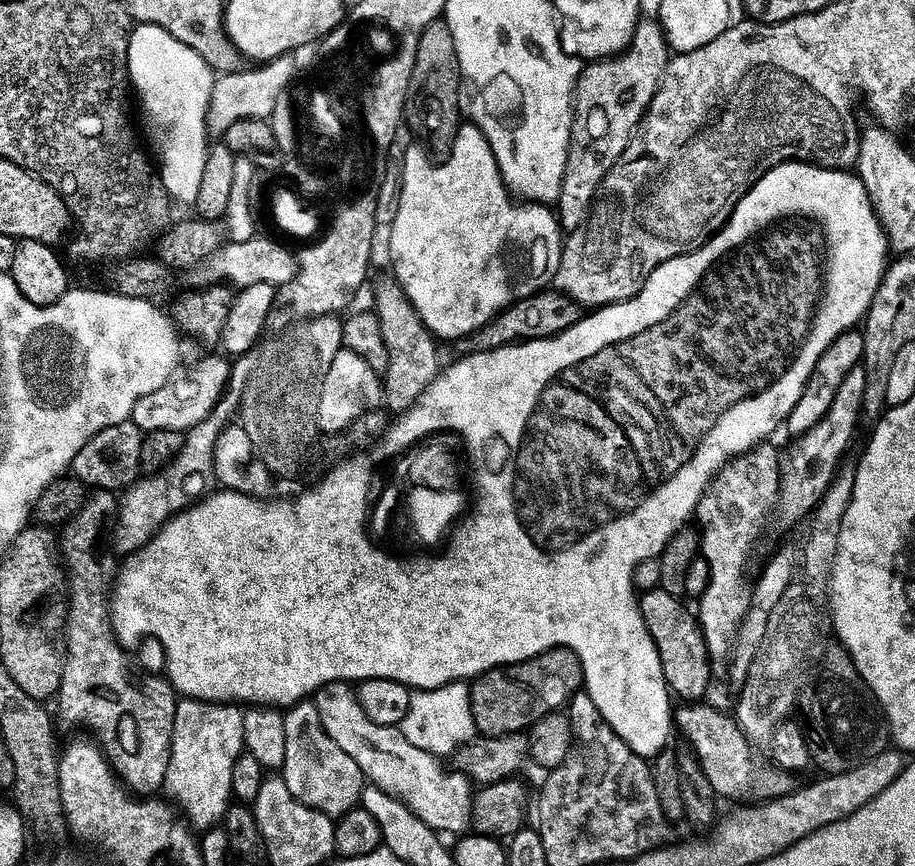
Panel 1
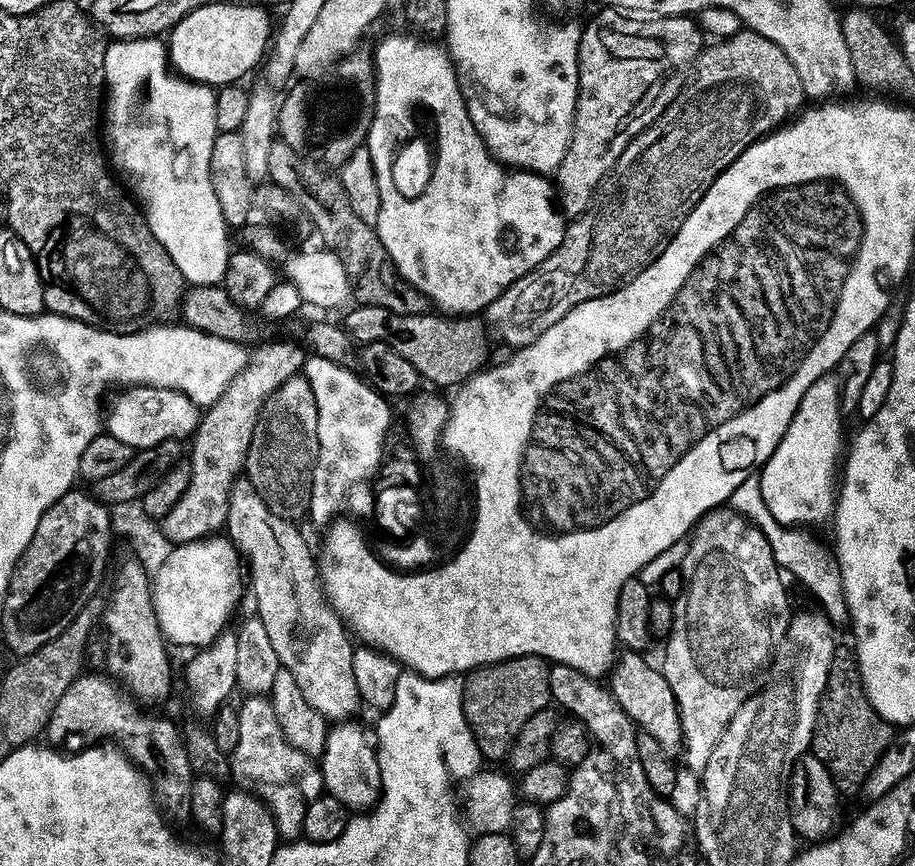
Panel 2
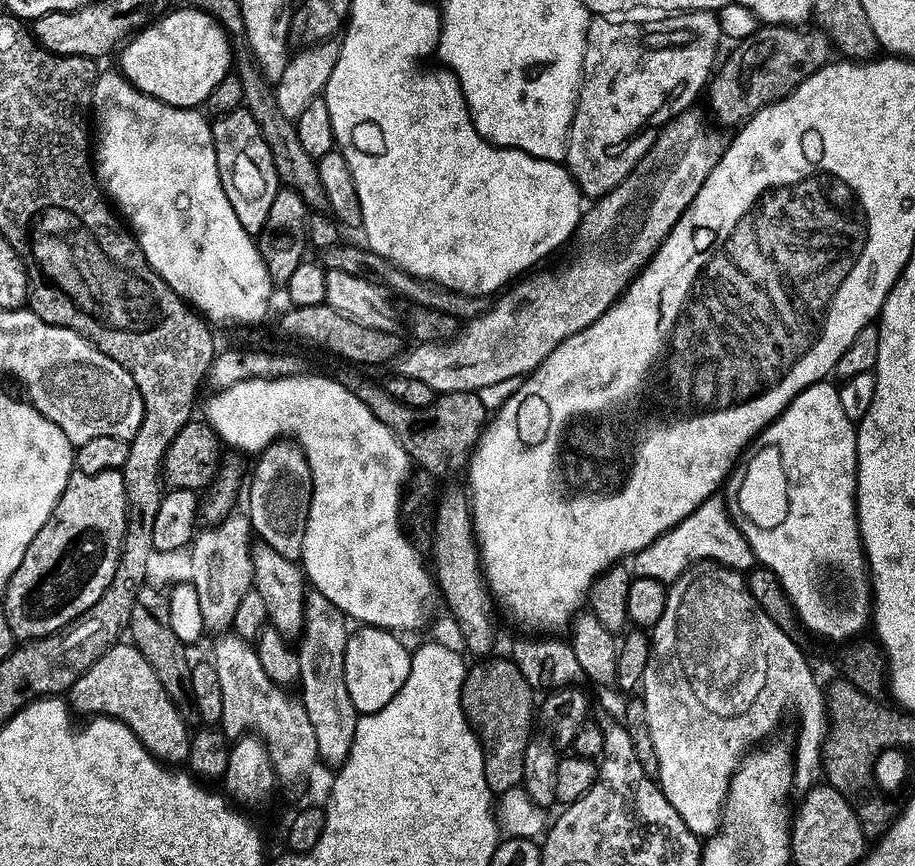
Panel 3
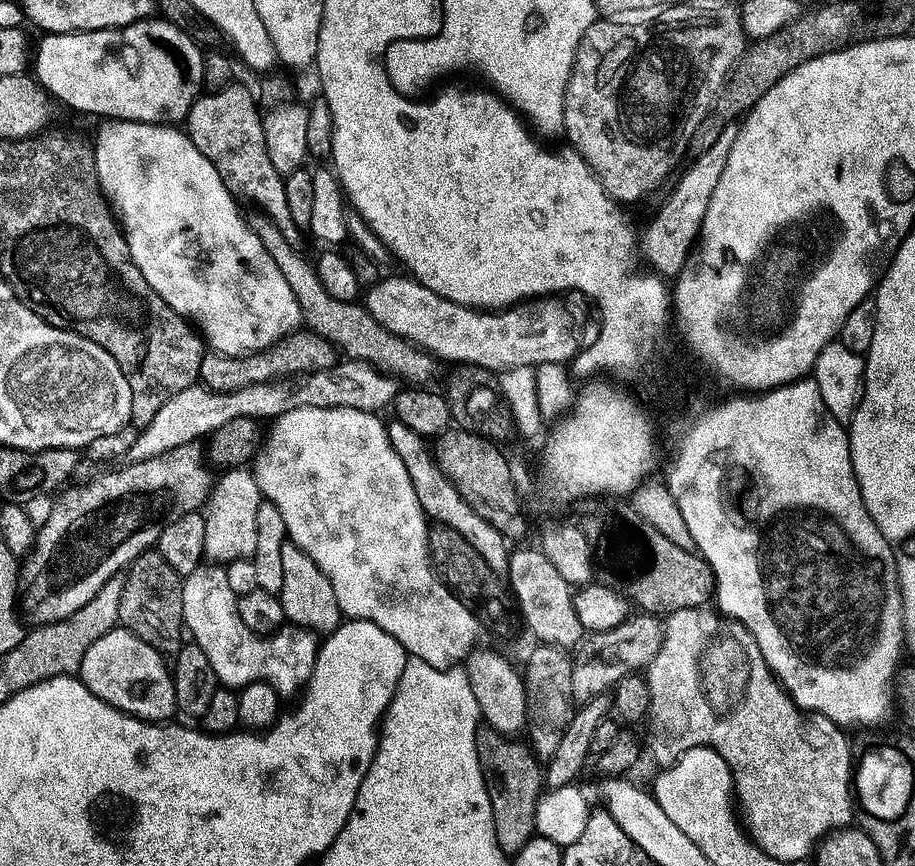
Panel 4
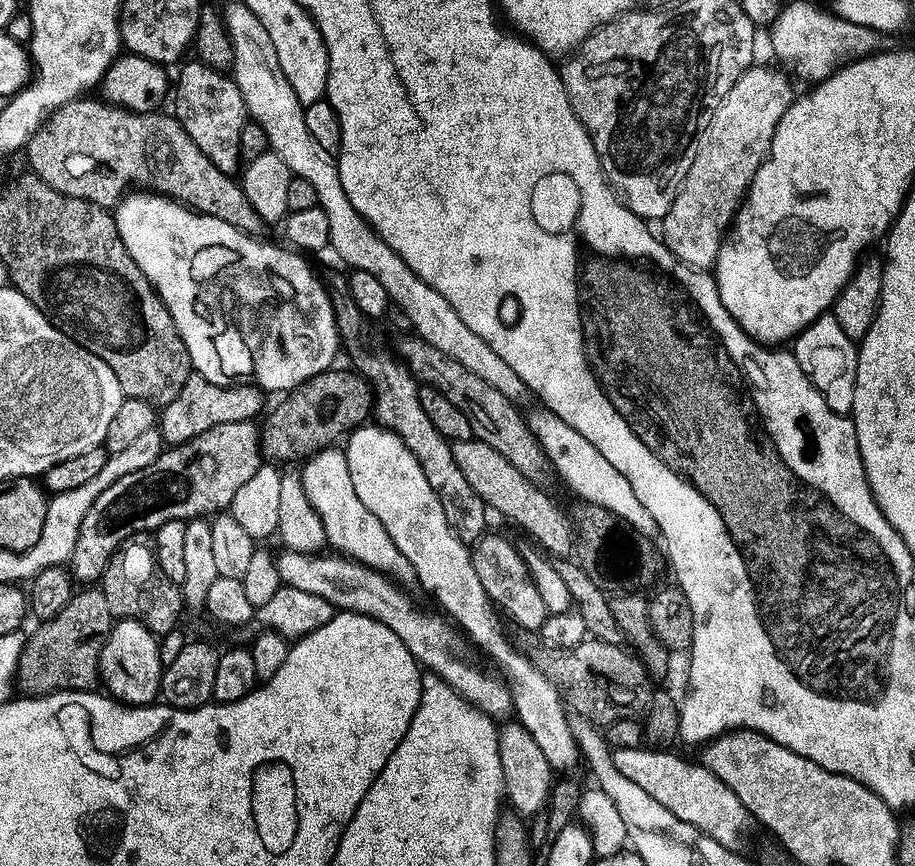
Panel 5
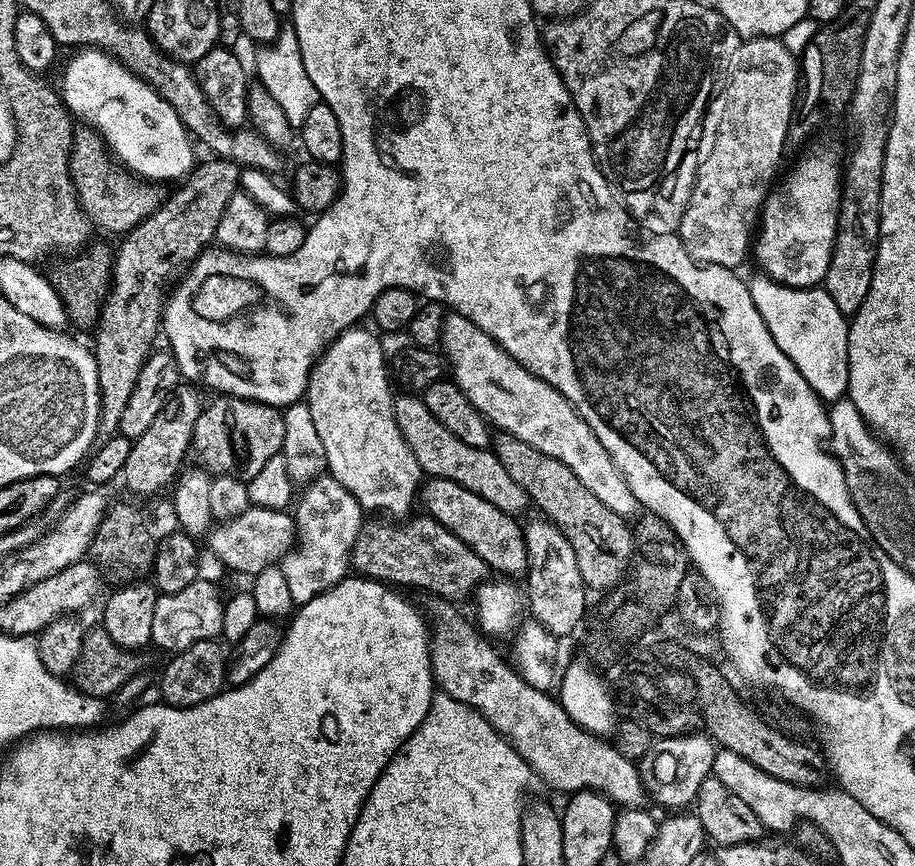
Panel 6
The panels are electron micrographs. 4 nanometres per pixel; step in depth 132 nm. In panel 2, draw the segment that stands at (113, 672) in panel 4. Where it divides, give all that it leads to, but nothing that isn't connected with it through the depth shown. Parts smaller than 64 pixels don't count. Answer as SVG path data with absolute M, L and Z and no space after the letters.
M99 674L100 676L88 675L80 675L74 682L74 686L70 686L70 690L66 690L62 702L58 702L58 710L54 710L54 718L50 718L46 729L47 739L52 739L53 741L49 741L56 746L60 746L63 740L68 740L71 736L89 736L90 739L94 740L92 742L111 742L144 773L148 783L152 785L156 802L161 809L173 821L187 821L192 815L190 794L194 794L194 782L198 777L192 770L192 763L184 745L185 737L182 732L179 732L170 721L146 713L149 711L143 710L141 705L133 700L131 695L121 685L117 684L111 676L107 674Z

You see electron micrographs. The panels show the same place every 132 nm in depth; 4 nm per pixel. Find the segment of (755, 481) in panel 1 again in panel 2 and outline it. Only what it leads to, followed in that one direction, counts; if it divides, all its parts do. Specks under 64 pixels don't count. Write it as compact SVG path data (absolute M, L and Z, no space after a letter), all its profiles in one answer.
M717 510L708 513L696 525L686 545L687 552L684 555L684 563L682 565L684 592L674 601L676 617L674 618L672 633L666 639L668 649L664 652L662 671L680 707L680 722L684 728L682 760L685 760L696 771L696 774L703 774L710 762L710 758L714 754L714 750L718 746L718 742L722 738L722 734L726 734L726 730L730 726L730 722L734 722L738 710L742 710L742 706L748 701L749 696L753 695L754 687L752 688L752 679L760 671L761 675L769 667L770 661L778 647L778 632L776 636L776 632L772 627L775 626L776 619L788 608L788 592L780 585L782 569L776 564L775 554L772 552L772 548L769 546L766 537L763 536L756 525L749 523L748 520L743 518L741 513L733 510Z

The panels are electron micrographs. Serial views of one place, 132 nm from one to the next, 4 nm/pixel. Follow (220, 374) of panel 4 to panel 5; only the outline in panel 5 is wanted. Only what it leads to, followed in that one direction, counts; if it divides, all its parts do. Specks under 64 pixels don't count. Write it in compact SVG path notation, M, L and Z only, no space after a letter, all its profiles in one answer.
M194 374L186 382L186 386L182 386L182 394L178 394L178 398L174 398L174 402L163 409L164 443L168 446L179 446L206 434L206 430L214 430L214 426L255 421L255 416L264 408L264 399L265 393L251 383L240 382L235 386L225 386Z

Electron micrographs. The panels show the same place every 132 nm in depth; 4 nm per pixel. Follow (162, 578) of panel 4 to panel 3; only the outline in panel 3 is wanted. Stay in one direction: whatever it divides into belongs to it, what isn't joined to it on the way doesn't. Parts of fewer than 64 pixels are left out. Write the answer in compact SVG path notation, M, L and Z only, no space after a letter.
M145 591L134 606L130 625L130 640L146 658L146 662L150 662L150 666L154 666L154 674L158 674L162 686L166 686L166 694L170 694L170 698L176 704L176 709L180 711L184 719L189 722L199 721L200 715L192 702L194 660L188 657L189 645L183 644L178 638L178 634L174 634L174 626L170 622L168 600L159 591Z

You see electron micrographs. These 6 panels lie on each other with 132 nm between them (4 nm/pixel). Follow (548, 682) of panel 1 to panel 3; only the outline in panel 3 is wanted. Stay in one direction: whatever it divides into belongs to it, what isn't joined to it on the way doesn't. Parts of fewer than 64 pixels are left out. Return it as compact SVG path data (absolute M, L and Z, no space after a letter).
M496 659L477 663L480 665L469 671L462 686L462 710L468 725L480 739L484 751L486 782L493 794L503 794L524 783L526 750L534 739L532 727L538 724L538 699L530 682L522 678L522 670L518 670L511 659Z

